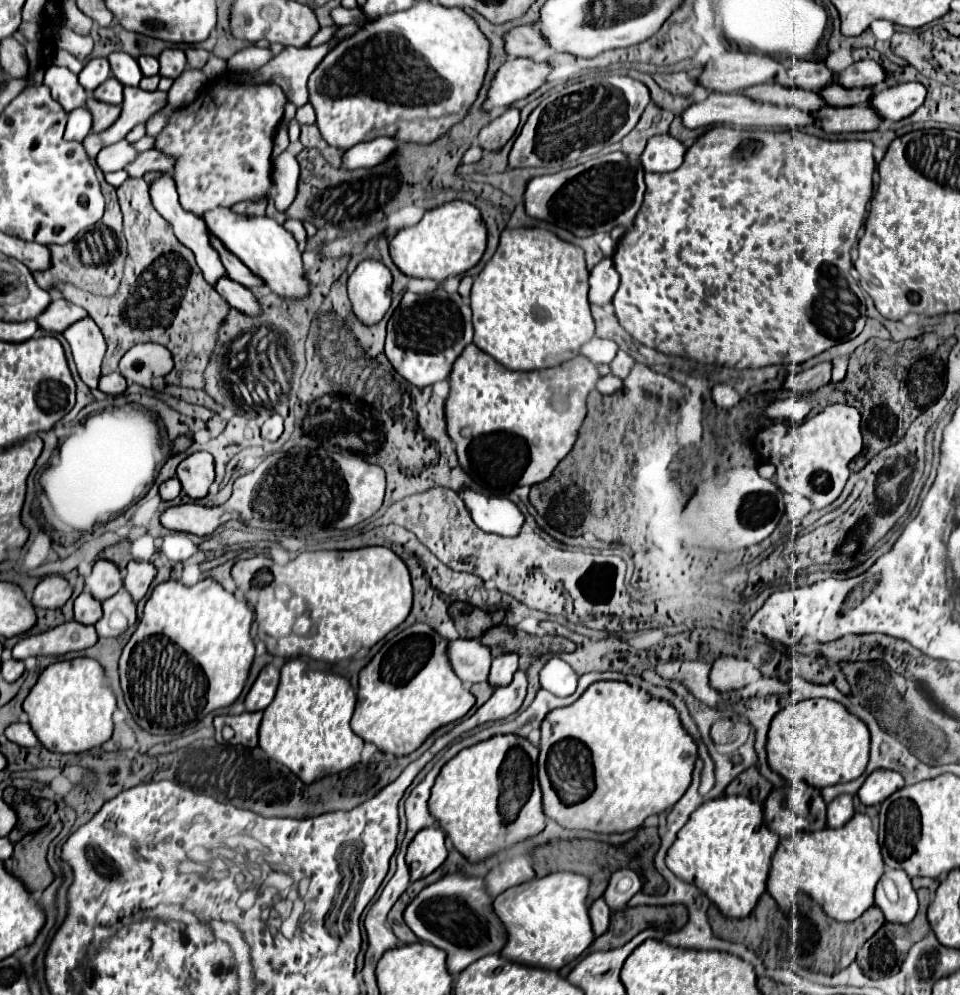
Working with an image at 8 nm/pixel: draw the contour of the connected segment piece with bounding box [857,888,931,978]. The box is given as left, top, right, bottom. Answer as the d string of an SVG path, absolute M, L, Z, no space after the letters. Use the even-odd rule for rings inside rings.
M921 888L921 890L917 890L917 896L919 896L919 912L915 916L915 920L911 920L911 924L905 924L905 926L903 924L891 924L891 922L883 924L875 932L875 936L871 936L865 942L865 946L857 952L857 964L859 964L859 968L863 970L865 976L869 976L869 978L883 978L885 974L895 974L899 970L899 966L903 964L909 948L915 942L919 942L921 938L927 936L929 924L927 924L925 912L927 912L927 906L931 902L931 892L927 888Z

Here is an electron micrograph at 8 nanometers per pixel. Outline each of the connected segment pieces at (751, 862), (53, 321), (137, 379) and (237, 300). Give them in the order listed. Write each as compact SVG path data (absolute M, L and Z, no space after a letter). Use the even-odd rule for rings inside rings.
M745 796L707 800L679 830L665 864L683 882L695 884L727 918L745 918L765 892L777 836L763 824L763 808Z
M55 298L37 316L37 324L47 332L63 332L67 324L73 324L75 320L81 320L83 316L87 316L87 312L81 306L75 306L73 302L67 302L65 298Z
M135 344L119 362L119 372L127 382L151 388L153 378L163 378L173 370L173 358L161 344Z
M223 276L215 282L215 290L229 302L229 306L245 312L245 314L257 314L259 312L259 304L253 298L253 294L239 282Z

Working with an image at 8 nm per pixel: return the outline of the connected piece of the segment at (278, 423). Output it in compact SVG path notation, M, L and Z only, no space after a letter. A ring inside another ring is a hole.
M273 414L269 420L265 420L263 422L263 426L261 426L261 438L265 438L265 440L277 440L279 436L281 436L281 432L283 432L283 418L279 416L279 414Z

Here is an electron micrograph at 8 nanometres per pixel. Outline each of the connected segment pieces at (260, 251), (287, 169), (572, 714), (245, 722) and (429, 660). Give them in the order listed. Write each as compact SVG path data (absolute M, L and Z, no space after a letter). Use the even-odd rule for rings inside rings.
M215 208L207 212L203 220L209 232L215 234L255 276L259 276L265 282L265 286L271 292L275 292L283 300L301 300L311 292L295 238L273 218L247 218L233 214L227 208Z
M285 150L273 160L273 184L279 190L275 206L279 210L285 210L295 199L297 180L299 180L299 164L295 156L289 150Z
M595 682L571 706L557 708L541 724L537 776L543 790L543 810L559 826L567 830L591 830L615 834L639 828L647 816L661 814L671 808L689 788L697 748L685 728L679 724L679 714L671 704L647 696L641 688L623 682ZM571 766L591 766L585 770L593 778L591 784L577 784L571 776Z
M243 712L237 716L215 716L215 738L217 738L217 742L221 742L221 728L231 726L235 730L231 744L255 748L261 716L263 716L263 712Z
M413 624L387 640L359 672L353 732L385 754L405 756L417 750L437 728L463 718L473 708L475 696L451 672L445 650L447 640L425 624Z

